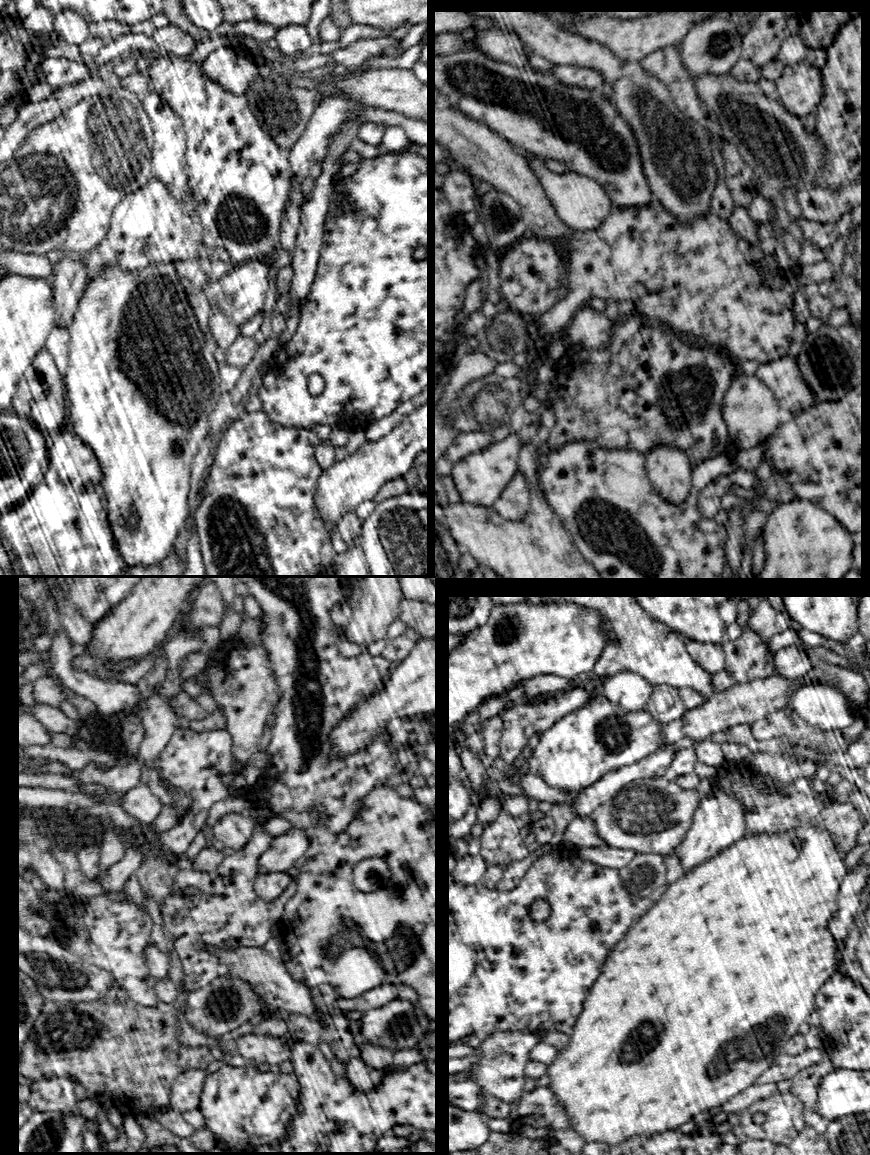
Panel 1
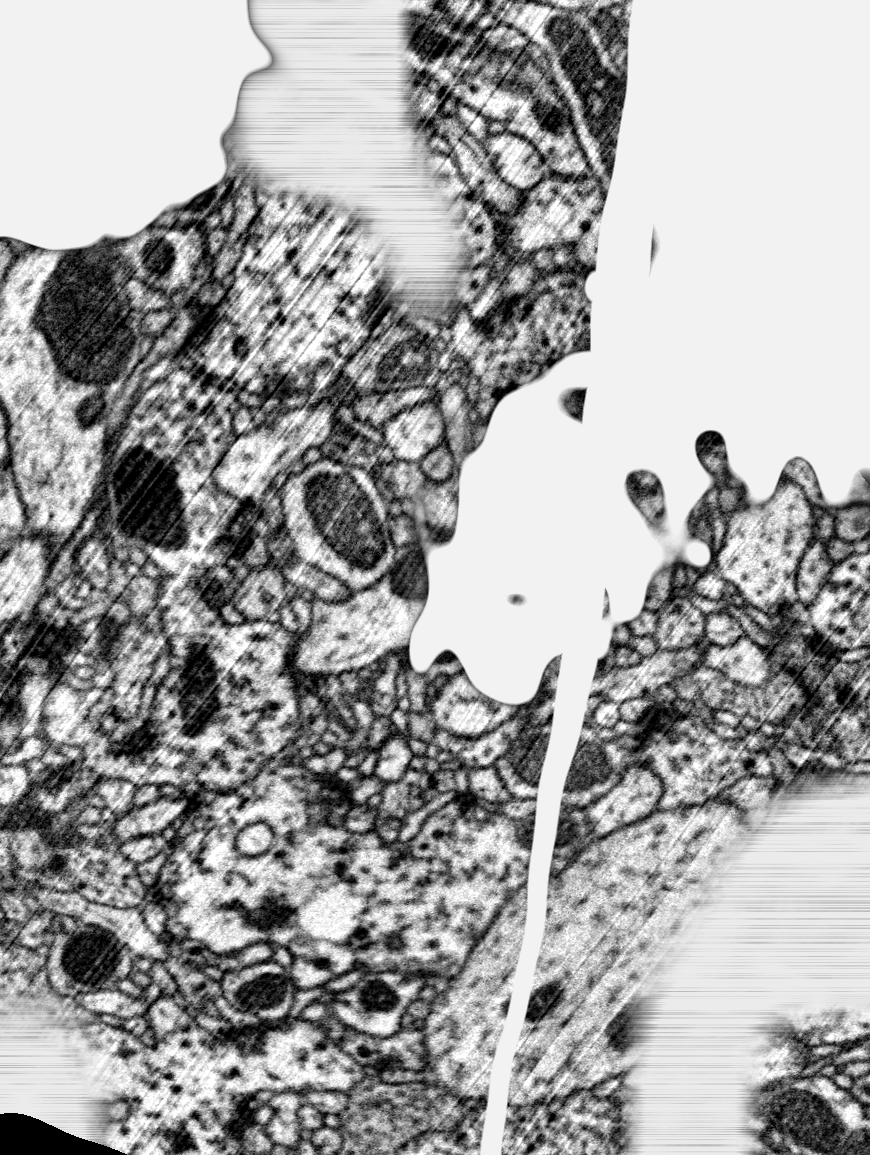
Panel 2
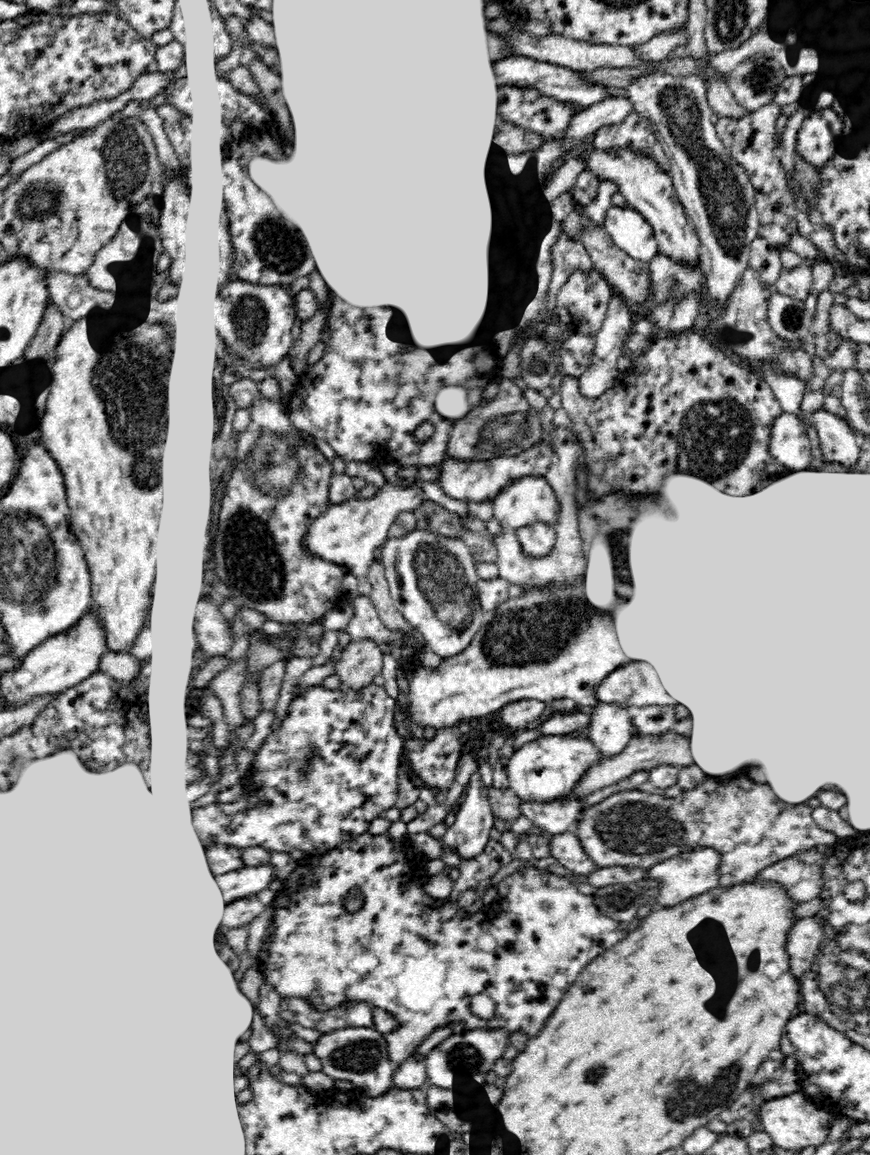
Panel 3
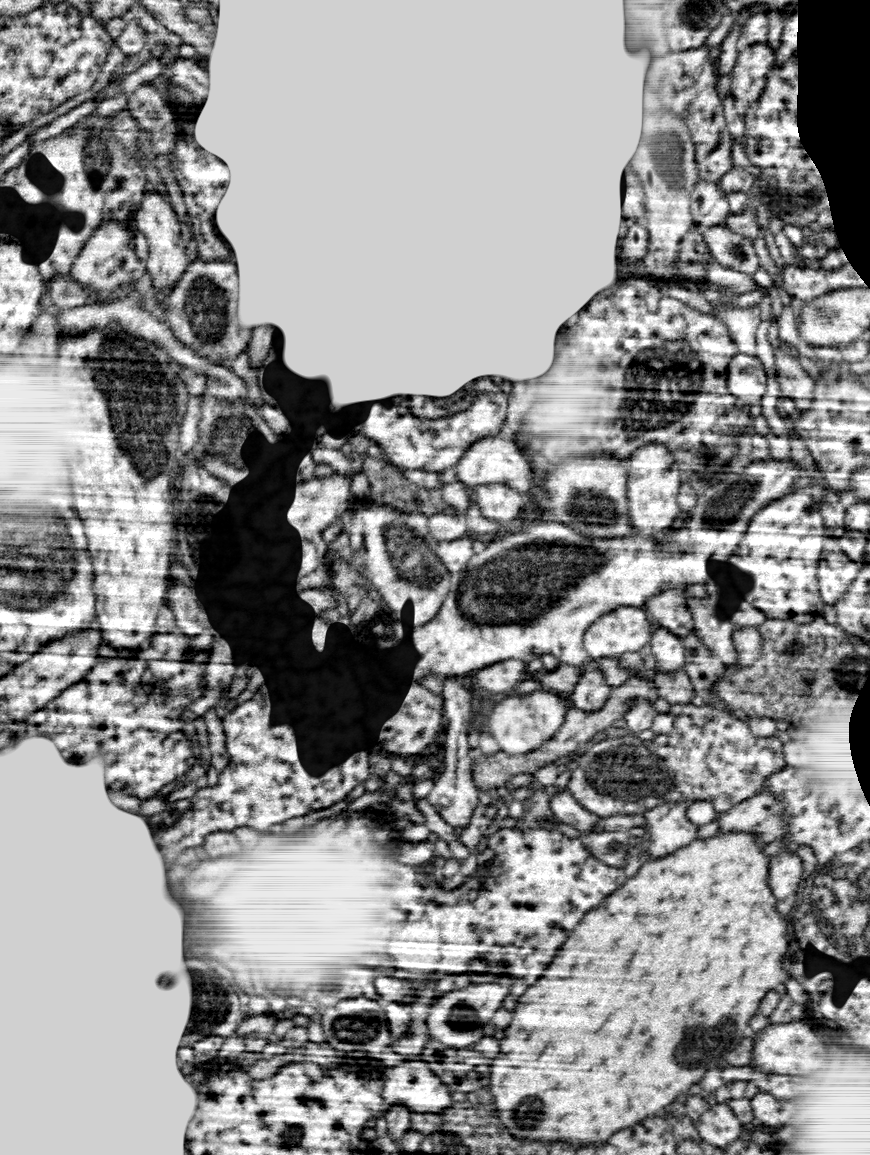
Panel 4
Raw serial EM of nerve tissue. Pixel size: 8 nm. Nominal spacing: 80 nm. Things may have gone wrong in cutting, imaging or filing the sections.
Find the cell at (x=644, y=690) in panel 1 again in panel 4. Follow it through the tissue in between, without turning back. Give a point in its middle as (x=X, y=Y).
(x=592, y=692)

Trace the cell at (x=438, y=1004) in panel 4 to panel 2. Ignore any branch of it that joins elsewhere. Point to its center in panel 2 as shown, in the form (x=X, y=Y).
(x=374, y=1006)

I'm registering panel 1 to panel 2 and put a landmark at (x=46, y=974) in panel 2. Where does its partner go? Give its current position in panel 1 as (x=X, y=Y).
(x=182, y=1020)

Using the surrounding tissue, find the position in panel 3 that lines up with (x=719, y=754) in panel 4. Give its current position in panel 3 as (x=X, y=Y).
(x=743, y=815)

